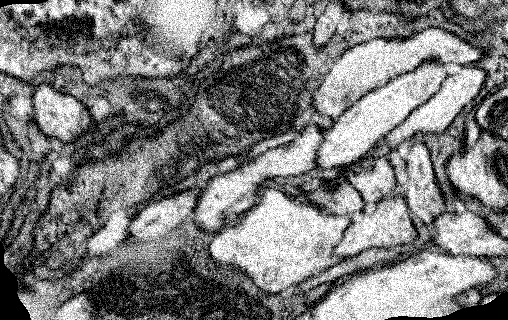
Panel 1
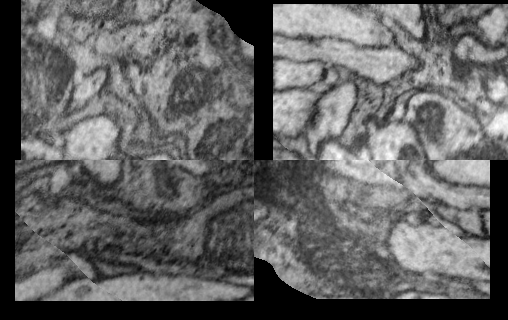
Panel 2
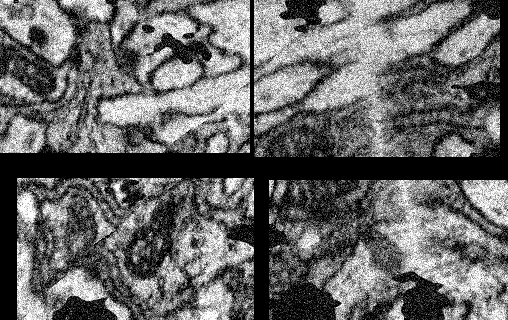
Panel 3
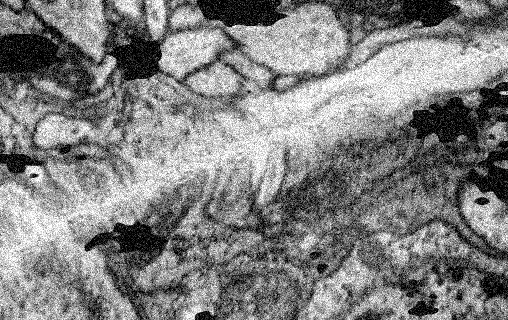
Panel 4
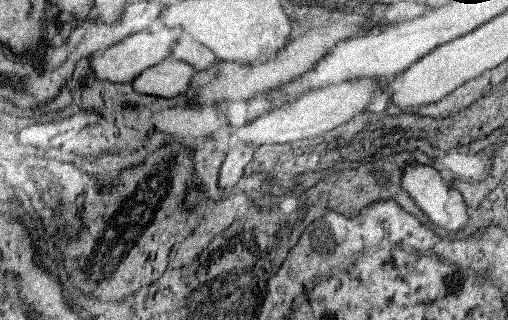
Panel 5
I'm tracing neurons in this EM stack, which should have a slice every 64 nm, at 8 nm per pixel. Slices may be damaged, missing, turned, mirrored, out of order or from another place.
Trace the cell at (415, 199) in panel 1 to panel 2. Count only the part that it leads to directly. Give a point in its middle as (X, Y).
(333, 107)

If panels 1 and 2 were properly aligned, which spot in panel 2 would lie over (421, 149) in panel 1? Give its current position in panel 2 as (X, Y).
(348, 78)

